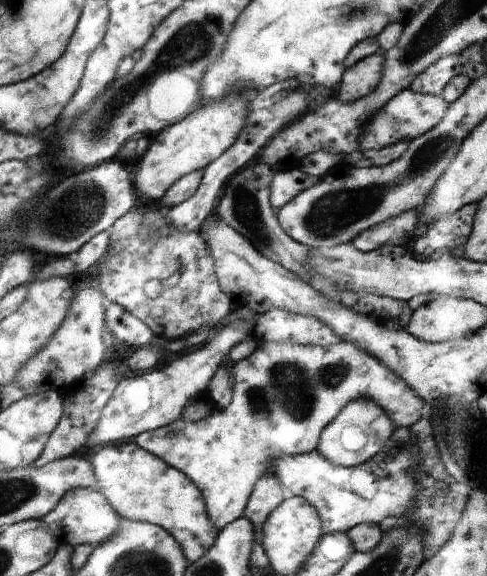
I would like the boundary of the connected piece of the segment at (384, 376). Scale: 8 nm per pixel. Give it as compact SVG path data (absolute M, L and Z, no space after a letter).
M261 341L260 348L256 352L253 352L249 358L235 364L230 364L230 372L232 374L232 401L225 409L221 410L221 412L217 411L208 418L196 422L183 421L181 418L176 419L165 427L139 434L138 437L133 440L139 447L143 447L145 451L156 455L159 459L163 459L168 466L175 467L177 471L183 472L183 474L187 475L188 478L196 484L196 487L199 488L201 494L203 494L209 519L215 524L218 532L226 525L244 517L244 510L251 500L251 495L256 489L257 482L260 482L265 474L273 472L274 467L282 457L315 451L317 446L319 446L321 434L336 421L336 418L343 412L344 407L348 405L349 402L368 398L368 400L375 402L389 414L389 418L391 418L393 424L395 424L395 428L409 428L415 425L426 413L423 400L400 378L400 375L397 375L391 368L388 370L379 359L375 359L369 355L367 351L363 351L353 342L340 341L336 345L323 348L319 346L299 345L293 342L275 343L272 341Z

